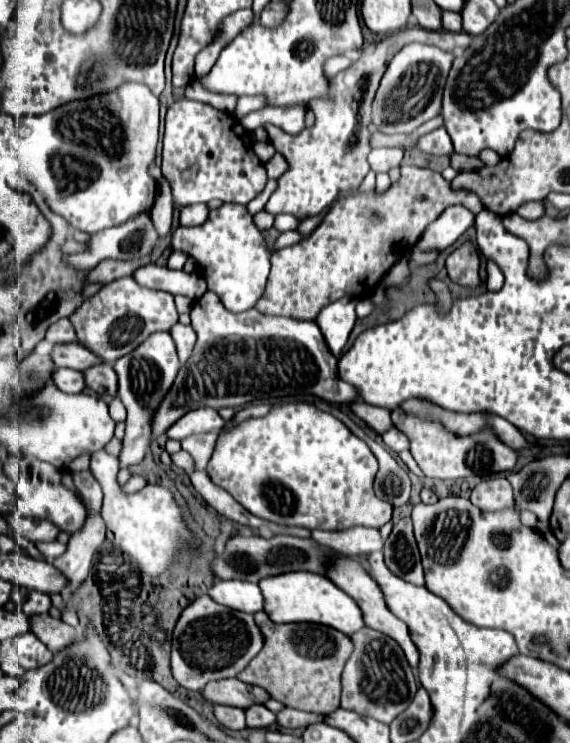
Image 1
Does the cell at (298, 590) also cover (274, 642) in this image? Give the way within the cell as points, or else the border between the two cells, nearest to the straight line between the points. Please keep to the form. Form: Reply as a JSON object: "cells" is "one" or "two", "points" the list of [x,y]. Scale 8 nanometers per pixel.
{"cells":"two","points":[[263,610],[273,623],[316,623],[338,629],[345,635],[350,636]]}

